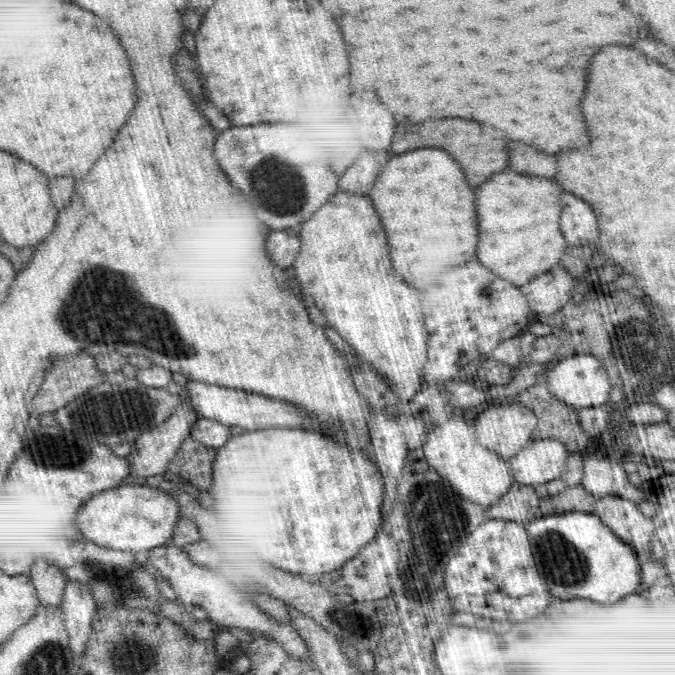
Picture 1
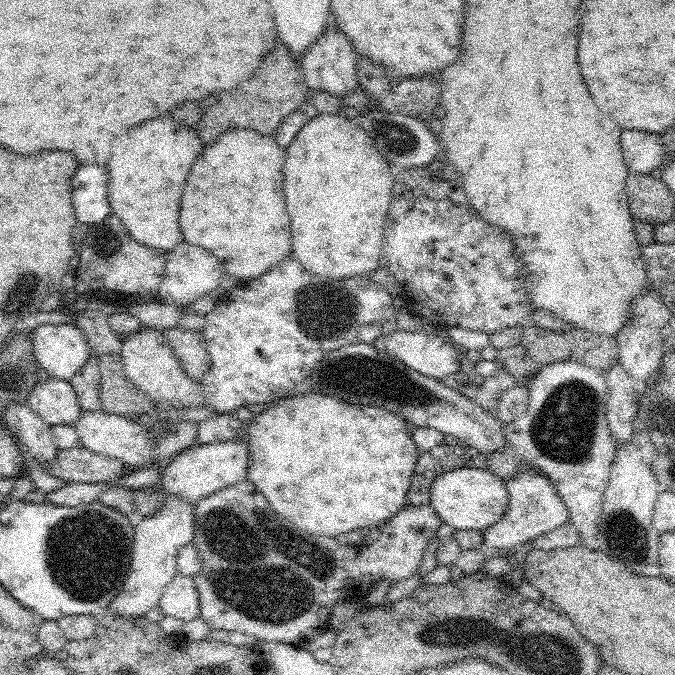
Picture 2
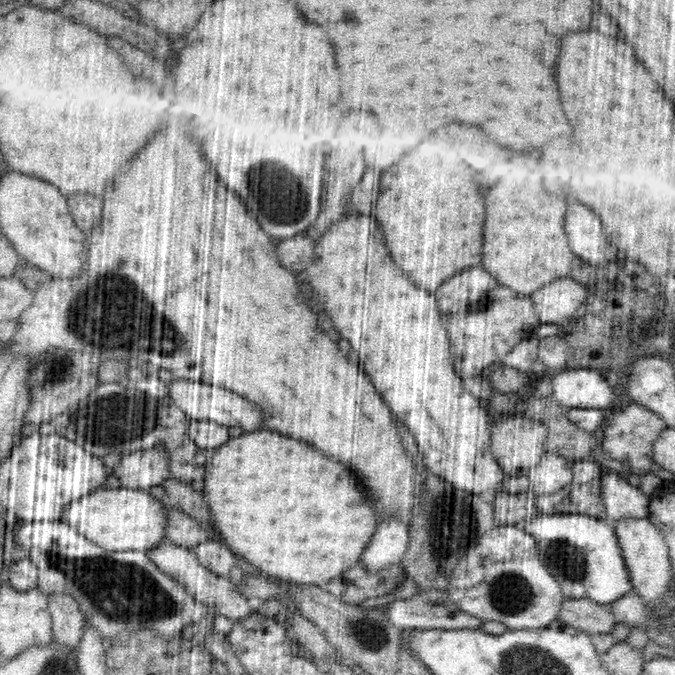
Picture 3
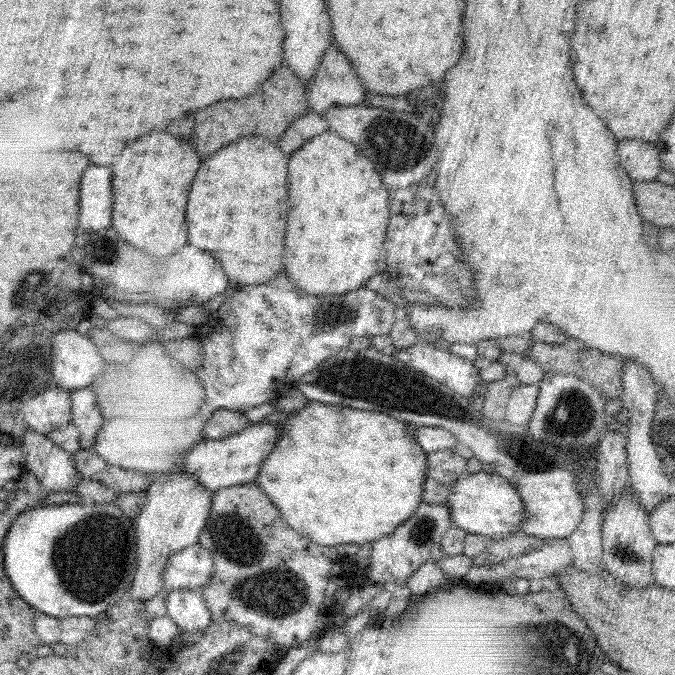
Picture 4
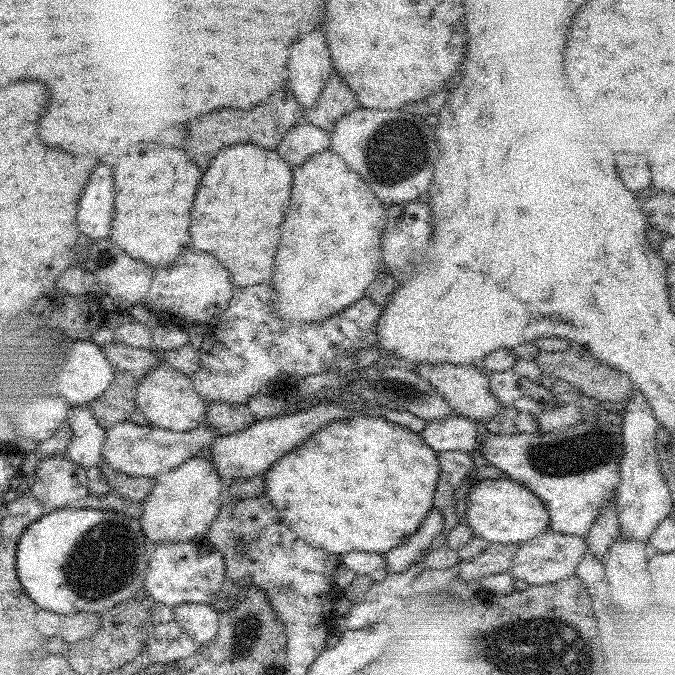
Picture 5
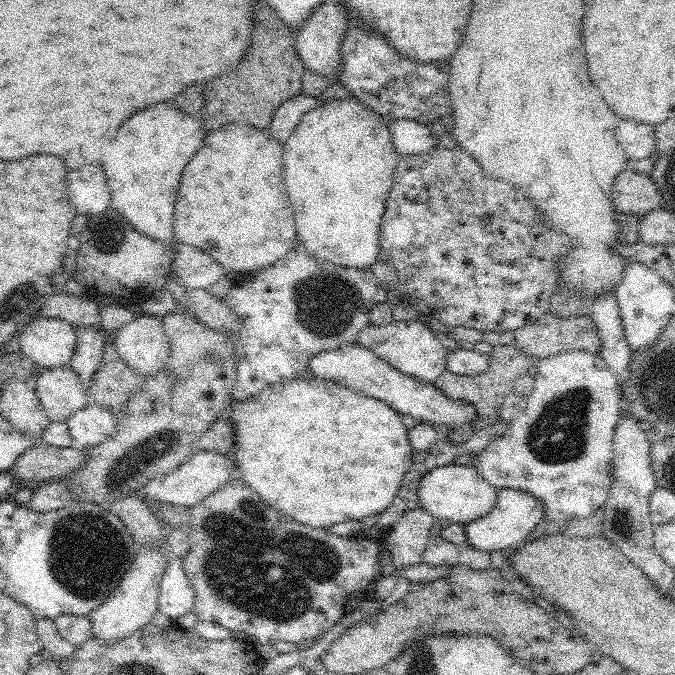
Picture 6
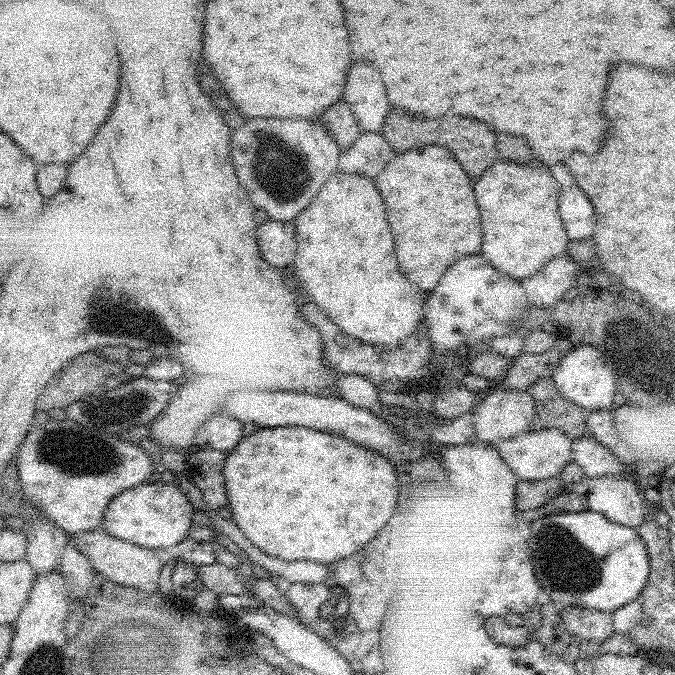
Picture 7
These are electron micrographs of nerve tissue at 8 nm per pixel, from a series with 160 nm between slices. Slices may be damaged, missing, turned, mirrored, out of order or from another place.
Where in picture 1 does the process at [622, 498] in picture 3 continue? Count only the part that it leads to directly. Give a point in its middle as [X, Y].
[602, 477]

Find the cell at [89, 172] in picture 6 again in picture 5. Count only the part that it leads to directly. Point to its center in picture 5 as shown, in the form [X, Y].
[95, 212]

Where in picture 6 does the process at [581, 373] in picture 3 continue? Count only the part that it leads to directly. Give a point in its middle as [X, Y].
[51, 343]

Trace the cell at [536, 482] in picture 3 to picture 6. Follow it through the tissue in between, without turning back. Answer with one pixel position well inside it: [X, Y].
[92, 425]

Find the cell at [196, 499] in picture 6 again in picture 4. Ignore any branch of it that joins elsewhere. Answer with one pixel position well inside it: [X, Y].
[217, 464]

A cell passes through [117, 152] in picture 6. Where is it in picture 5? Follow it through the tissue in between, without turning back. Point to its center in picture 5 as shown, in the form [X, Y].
[154, 186]

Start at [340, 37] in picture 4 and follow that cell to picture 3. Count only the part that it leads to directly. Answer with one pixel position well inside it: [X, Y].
[257, 67]

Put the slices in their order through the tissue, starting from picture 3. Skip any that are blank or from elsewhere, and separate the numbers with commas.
3, 1, 7, 5, 4, 2, 6

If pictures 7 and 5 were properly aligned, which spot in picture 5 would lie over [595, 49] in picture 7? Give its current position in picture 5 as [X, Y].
[79, 49]

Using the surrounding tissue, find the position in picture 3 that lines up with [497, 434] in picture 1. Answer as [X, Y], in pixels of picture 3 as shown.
[506, 436]

